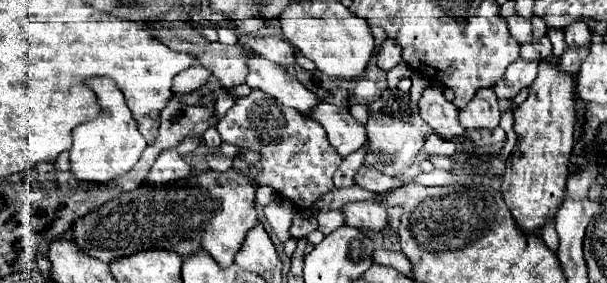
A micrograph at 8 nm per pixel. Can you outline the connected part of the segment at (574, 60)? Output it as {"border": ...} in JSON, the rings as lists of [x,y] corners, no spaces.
{"border":[[[568,47],[560,59],[564,71],[570,71],[576,75],[576,69],[580,69],[580,63],[586,59],[588,49],[586,47]]]}

